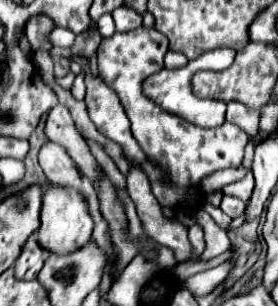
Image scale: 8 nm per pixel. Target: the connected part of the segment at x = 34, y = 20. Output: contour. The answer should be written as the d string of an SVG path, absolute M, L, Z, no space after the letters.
M32 16L28 22L26 22L26 36L32 44L34 50L50 50L52 48L52 42L50 42L50 32L54 28L54 20L50 16Z

